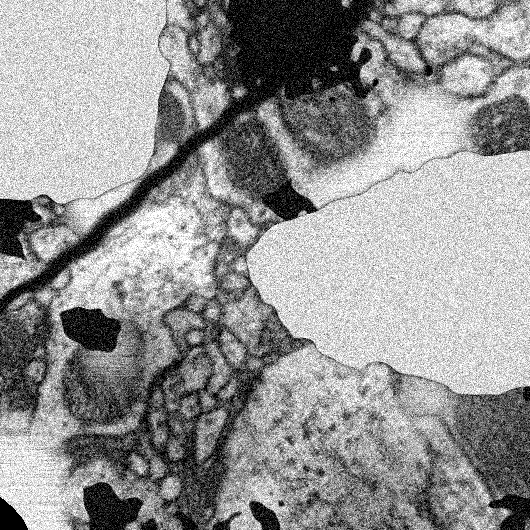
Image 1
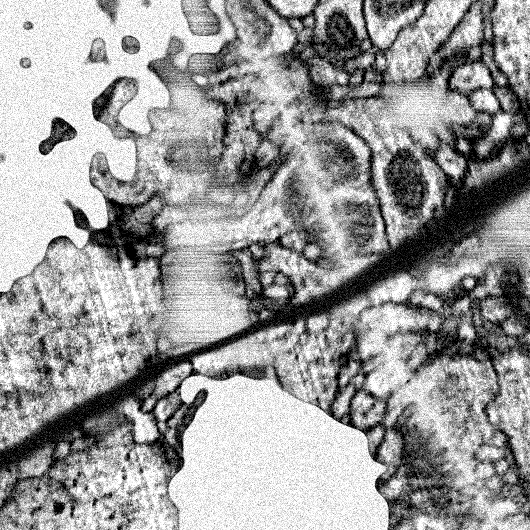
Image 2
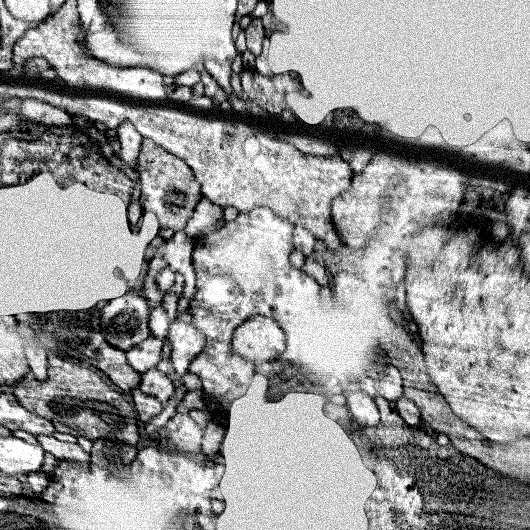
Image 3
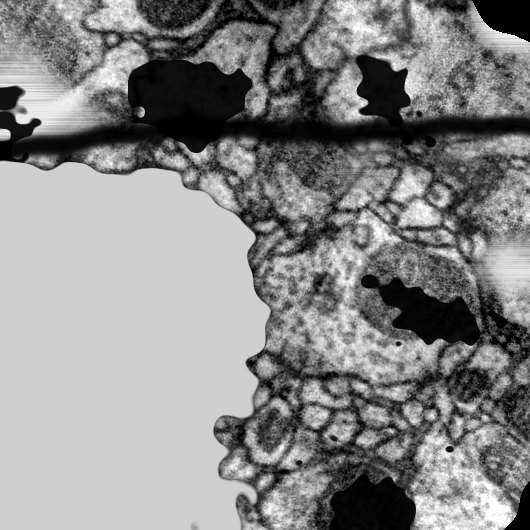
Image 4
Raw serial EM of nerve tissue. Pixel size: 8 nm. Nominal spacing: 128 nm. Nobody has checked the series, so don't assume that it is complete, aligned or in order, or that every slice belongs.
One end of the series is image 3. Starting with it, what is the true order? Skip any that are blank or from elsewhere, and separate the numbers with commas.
3, 4, 2, 1

